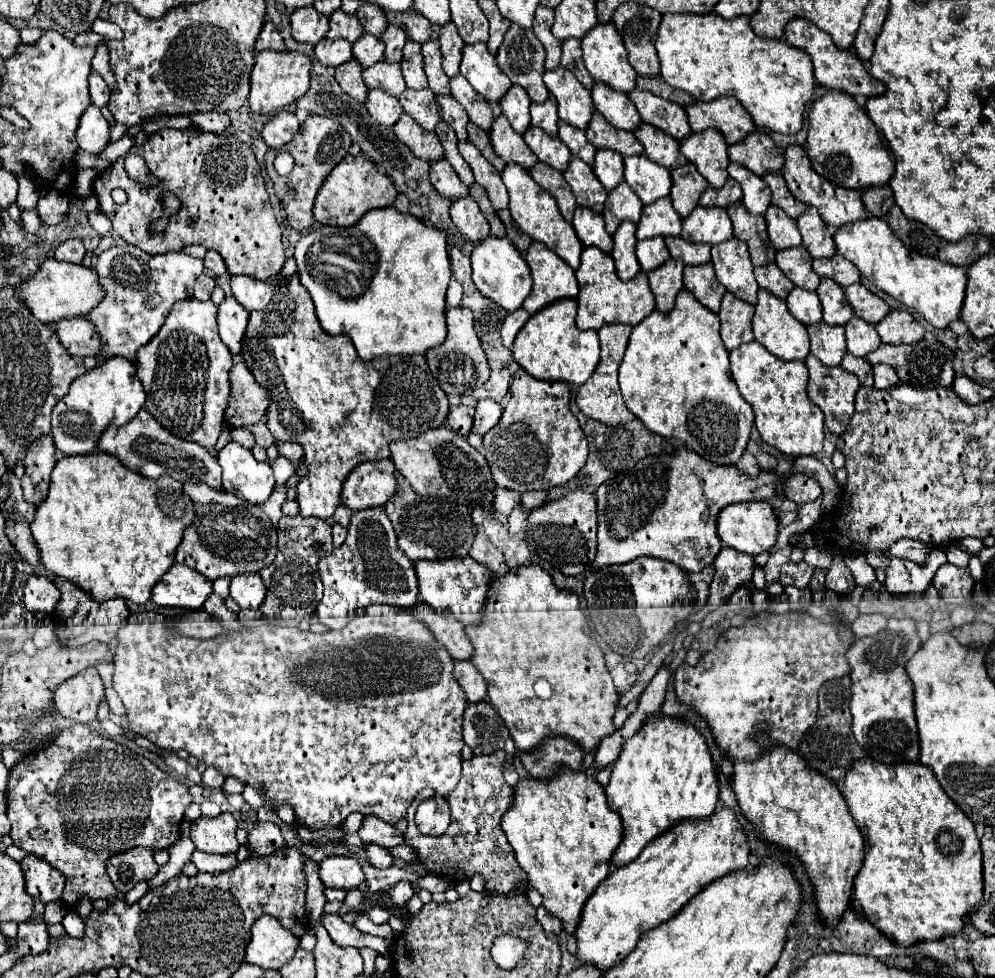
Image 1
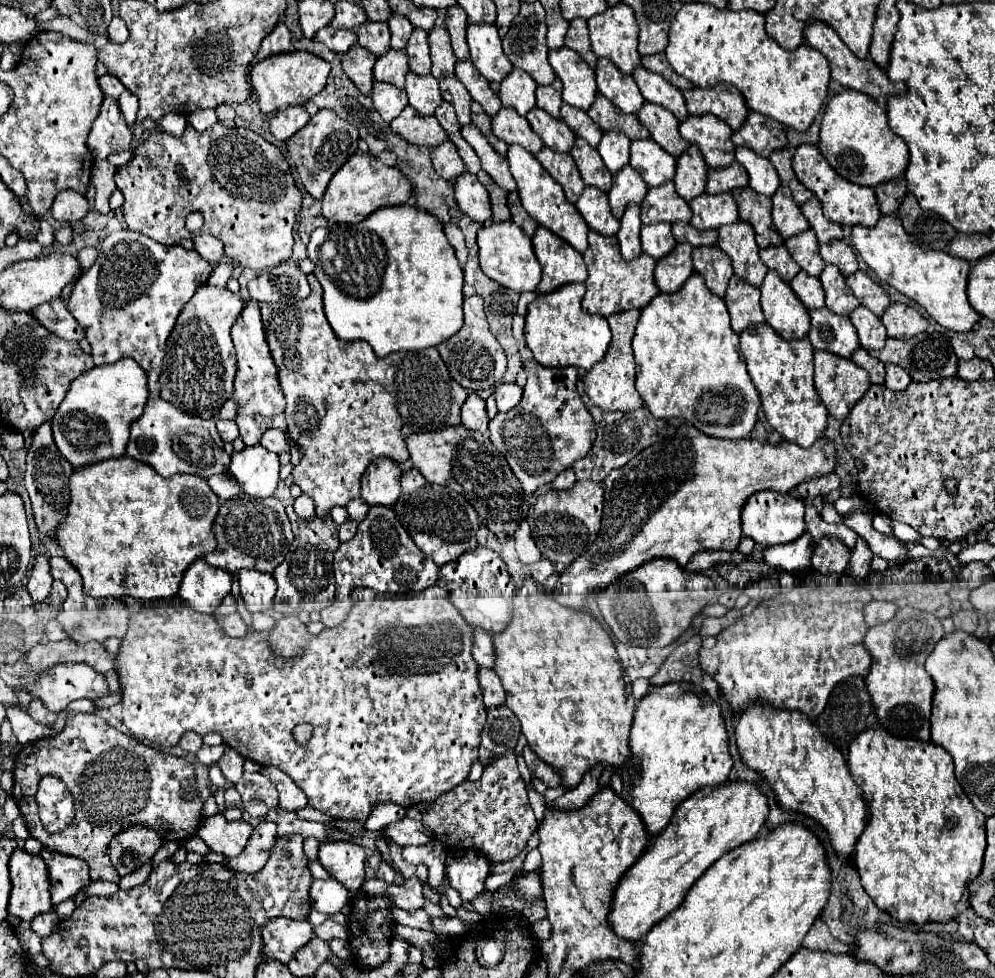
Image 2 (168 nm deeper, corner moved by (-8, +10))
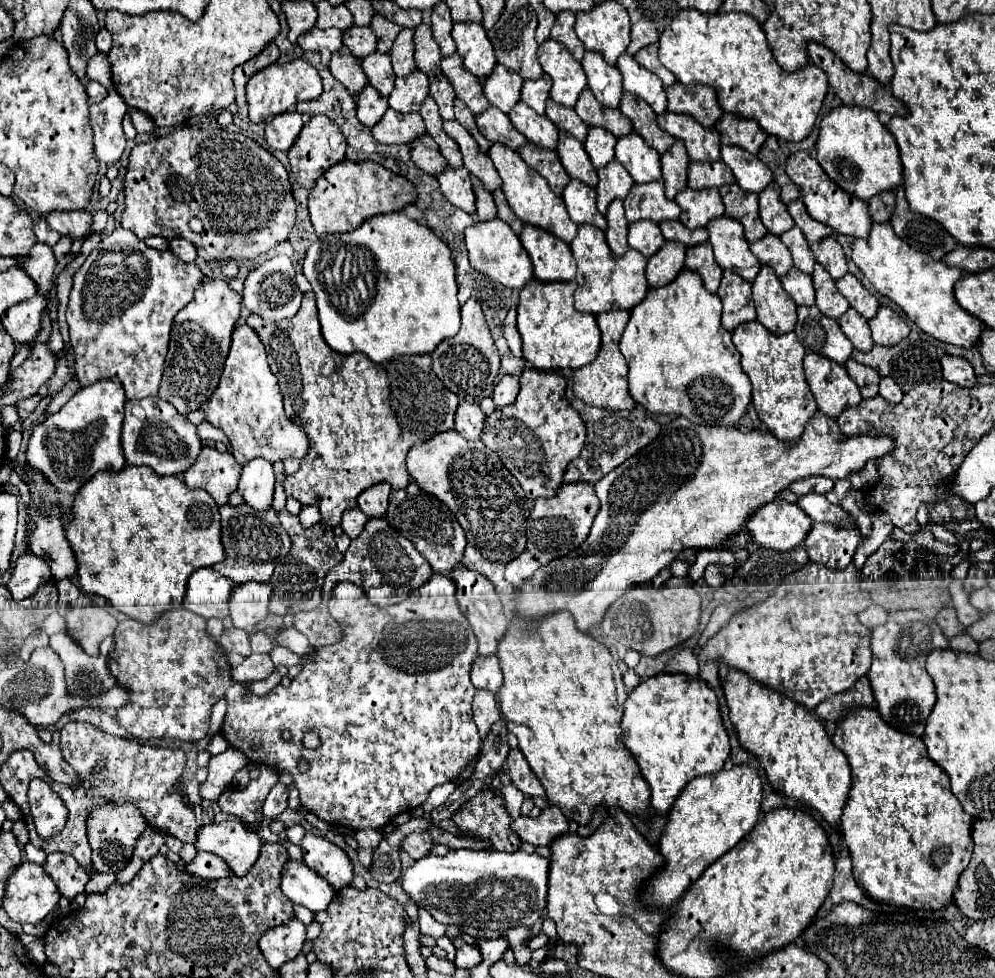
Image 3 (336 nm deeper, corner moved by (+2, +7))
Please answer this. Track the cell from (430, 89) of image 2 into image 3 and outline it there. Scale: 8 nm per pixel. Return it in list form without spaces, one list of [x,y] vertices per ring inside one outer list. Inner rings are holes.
[[[416,69],[406,77],[396,77],[396,85],[388,97],[388,103],[392,109],[400,113],[412,113],[420,109],[426,97],[428,97],[428,77]]]

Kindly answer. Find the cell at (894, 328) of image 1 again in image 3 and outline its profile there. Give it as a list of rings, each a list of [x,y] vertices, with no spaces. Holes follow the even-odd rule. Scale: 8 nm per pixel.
[[[880,307],[878,313],[868,323],[872,329],[874,343],[884,347],[892,347],[900,343],[910,333],[910,327],[904,323],[904,319],[890,307]]]

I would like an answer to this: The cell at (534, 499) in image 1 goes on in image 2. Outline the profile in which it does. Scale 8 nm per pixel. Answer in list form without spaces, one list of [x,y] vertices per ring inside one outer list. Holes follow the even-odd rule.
[[[568,468],[568,470],[564,470],[562,474],[558,474],[558,478],[552,482],[552,488],[554,488],[554,490],[568,490],[570,486],[574,486],[574,482],[576,482],[574,472]]]

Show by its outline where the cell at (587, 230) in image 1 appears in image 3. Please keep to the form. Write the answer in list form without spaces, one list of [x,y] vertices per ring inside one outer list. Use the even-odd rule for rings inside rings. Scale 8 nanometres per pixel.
[[[570,179],[562,193],[562,199],[574,223],[590,223],[602,231],[606,229],[606,217],[596,209],[596,191],[592,187],[582,183],[580,179]]]

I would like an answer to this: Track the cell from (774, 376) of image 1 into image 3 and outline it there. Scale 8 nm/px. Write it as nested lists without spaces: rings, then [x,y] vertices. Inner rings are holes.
[[[748,321],[732,331],[736,349],[742,355],[742,369],[752,383],[752,403],[760,421],[780,439],[796,441],[800,439],[806,421],[816,413],[816,401],[802,371],[802,359],[806,355],[796,333],[774,335],[758,321]]]

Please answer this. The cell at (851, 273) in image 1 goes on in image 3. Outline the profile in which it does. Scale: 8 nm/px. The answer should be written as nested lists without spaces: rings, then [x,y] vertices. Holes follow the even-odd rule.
[[[826,237],[820,239],[816,243],[810,245],[812,253],[816,257],[816,261],[834,277],[840,279],[848,273],[848,265],[846,265],[846,257],[842,251],[842,245],[834,239],[834,237]]]

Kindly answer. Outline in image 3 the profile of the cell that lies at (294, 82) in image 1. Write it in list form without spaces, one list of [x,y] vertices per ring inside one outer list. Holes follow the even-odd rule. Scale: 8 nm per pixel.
[[[294,59],[288,63],[274,63],[256,75],[250,77],[246,85],[246,99],[250,105],[250,121],[262,123],[272,119],[274,115],[280,115],[284,111],[294,109],[300,101],[314,101],[322,95],[322,81],[318,71],[304,59]]]

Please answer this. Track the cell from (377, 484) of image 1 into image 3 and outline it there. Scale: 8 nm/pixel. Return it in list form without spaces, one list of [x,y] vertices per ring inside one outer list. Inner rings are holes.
[[[372,485],[358,497],[358,507],[372,519],[372,517],[384,517],[388,509],[388,497],[390,497],[390,485]]]

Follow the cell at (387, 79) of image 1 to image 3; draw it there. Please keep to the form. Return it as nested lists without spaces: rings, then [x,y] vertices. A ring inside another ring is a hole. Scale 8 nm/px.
[[[370,53],[368,57],[364,57],[360,61],[366,77],[368,77],[368,83],[382,95],[382,97],[388,97],[394,89],[394,71],[392,71],[392,65],[390,65],[390,55],[382,55],[382,53]]]

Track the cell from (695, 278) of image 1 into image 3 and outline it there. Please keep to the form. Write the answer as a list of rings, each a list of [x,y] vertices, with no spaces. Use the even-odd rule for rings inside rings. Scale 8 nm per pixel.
[[[708,241],[686,249],[686,267],[702,277],[708,291],[712,291],[712,293],[718,291],[718,285],[722,279],[722,269],[716,265],[714,255],[712,255],[712,245]]]

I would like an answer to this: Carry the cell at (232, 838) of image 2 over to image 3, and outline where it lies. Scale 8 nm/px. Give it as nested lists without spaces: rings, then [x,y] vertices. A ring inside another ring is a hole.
[[[228,819],[222,823],[204,825],[198,831],[196,847],[222,857],[228,863],[232,875],[244,877],[260,855],[262,839],[256,831],[244,829],[240,821]]]

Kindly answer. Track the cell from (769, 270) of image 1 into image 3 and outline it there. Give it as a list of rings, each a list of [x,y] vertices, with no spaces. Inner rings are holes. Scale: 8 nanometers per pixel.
[[[764,235],[762,239],[750,243],[750,251],[760,259],[762,265],[770,265],[778,277],[784,277],[794,265],[788,247],[776,235]]]

